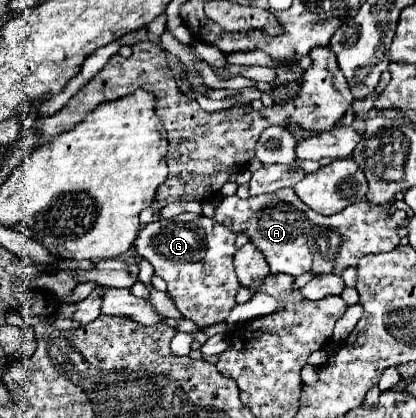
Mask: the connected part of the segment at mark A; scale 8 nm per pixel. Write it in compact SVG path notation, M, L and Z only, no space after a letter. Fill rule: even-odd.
M280 189L276 193L248 197L248 199L240 199L234 195L234 197L224 197L220 201L220 205L216 207L214 219L218 223L226 225L234 233L248 235L248 239L256 245L256 249L260 249L260 253L264 253L264 259L270 265L272 275L276 275L276 273L286 273L292 277L298 277L304 273L342 275L344 269L356 267L360 257L364 257L368 253L376 253L376 251L392 251L400 245L400 237L398 237L400 225L396 223L396 217L388 213L388 207L372 205L366 199L362 199L360 203L348 205L344 211L340 211L336 215L326 217L326 215L312 211L306 203L302 203L300 197L294 193L294 189Z

